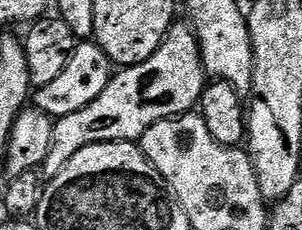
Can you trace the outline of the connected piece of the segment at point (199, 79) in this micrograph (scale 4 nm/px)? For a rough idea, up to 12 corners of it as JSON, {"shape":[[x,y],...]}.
{"shape":[[173,22],[154,57],[117,70],[53,122],[55,177],[90,145],[138,141],[189,114],[206,76],[196,32]]}

